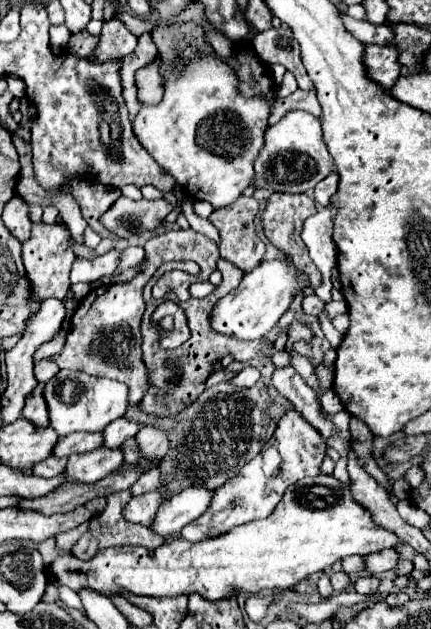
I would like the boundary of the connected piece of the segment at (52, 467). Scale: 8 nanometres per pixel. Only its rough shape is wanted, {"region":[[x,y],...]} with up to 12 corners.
{"region":[[49,457],[33,473],[55,477],[65,471],[65,457]]}

